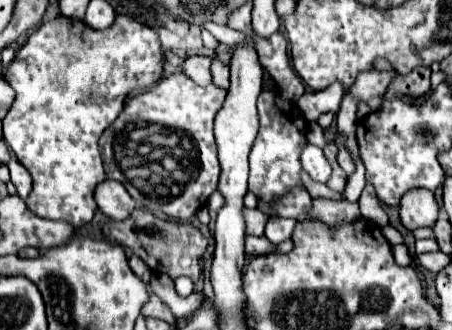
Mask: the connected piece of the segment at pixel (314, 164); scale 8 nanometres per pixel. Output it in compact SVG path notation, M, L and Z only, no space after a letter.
M308 145L302 153L302 165L304 165L304 171L314 179L314 181L320 181L320 183L326 183L332 169L330 169L330 163L326 161L322 149L318 149L316 145Z

